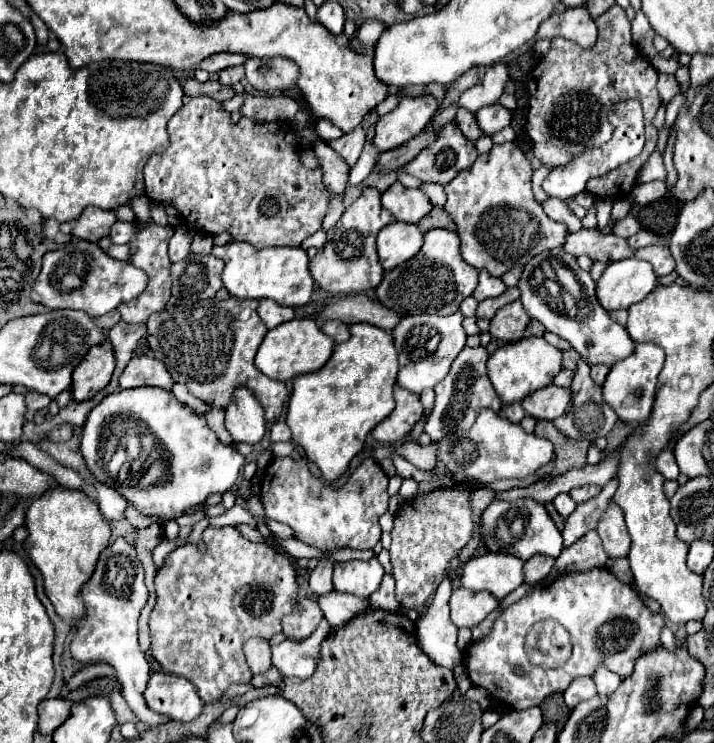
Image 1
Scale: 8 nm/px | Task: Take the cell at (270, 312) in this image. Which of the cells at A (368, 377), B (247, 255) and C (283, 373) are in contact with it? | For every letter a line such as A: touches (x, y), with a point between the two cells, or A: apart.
A: apart
B: touches (276, 302)
C: touches (282, 323)

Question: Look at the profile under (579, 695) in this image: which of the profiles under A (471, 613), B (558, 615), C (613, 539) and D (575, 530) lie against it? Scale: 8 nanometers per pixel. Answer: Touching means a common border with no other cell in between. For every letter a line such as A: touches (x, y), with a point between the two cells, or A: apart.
A: apart
B: touches (574, 678)
C: apart
D: apart

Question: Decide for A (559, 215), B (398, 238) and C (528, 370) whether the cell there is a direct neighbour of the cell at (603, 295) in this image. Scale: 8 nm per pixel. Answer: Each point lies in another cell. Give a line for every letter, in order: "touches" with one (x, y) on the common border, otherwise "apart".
A: apart
B: apart
C: apart

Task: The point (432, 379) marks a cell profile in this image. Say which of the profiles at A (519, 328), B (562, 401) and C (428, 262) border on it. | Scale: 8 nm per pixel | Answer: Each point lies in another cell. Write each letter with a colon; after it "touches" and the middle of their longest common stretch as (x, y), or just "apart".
A: apart
B: apart
C: touches (431, 313)

